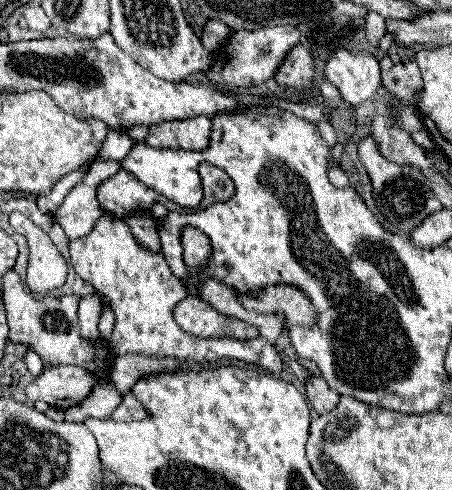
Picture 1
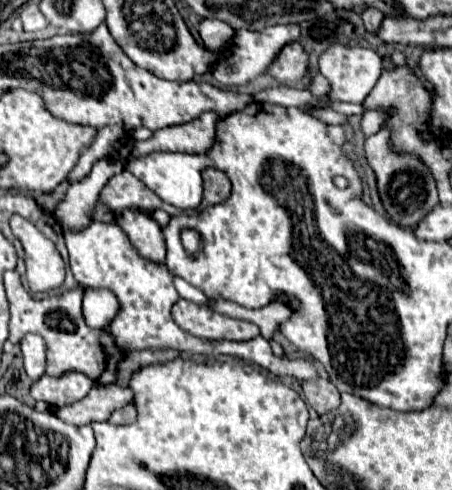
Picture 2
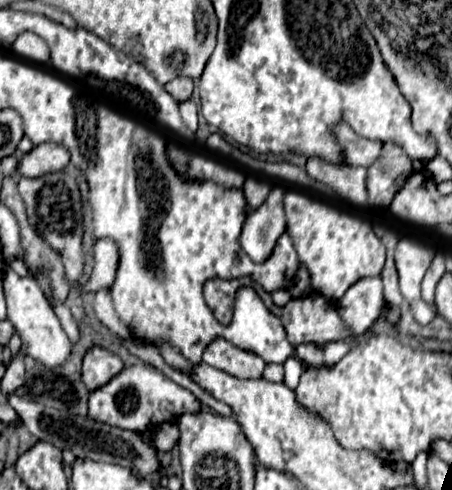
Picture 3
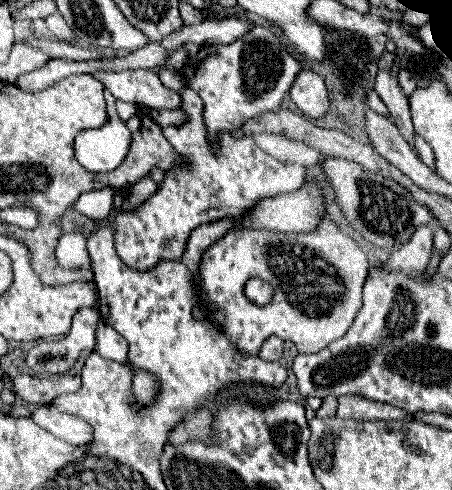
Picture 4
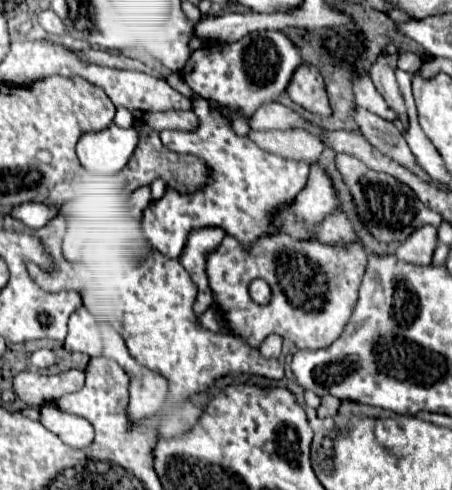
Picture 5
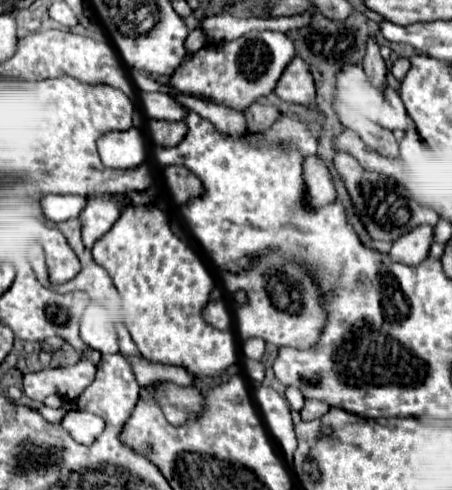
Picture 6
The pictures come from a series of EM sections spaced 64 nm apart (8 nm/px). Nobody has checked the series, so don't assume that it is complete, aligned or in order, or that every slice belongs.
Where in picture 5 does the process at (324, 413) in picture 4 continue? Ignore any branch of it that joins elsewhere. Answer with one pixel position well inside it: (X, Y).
(330, 406)

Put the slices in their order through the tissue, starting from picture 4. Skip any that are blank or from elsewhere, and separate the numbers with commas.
4, 5, 6, 3, 1, 2

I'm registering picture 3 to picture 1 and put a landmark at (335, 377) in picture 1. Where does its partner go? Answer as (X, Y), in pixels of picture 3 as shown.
(162, 108)

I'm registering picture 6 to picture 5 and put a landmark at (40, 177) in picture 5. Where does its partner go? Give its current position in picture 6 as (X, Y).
(56, 172)

